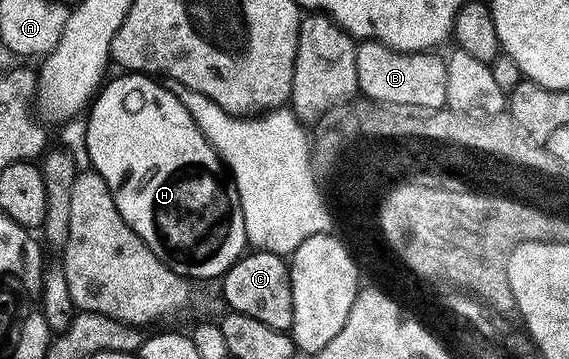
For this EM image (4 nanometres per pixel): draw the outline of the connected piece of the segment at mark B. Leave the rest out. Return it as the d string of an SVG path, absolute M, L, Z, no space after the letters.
M360 41L356 45L356 68L358 69L359 94L374 101L386 101L391 104L414 105L418 110L434 111L445 106L447 65L432 51L396 51L385 43Z

